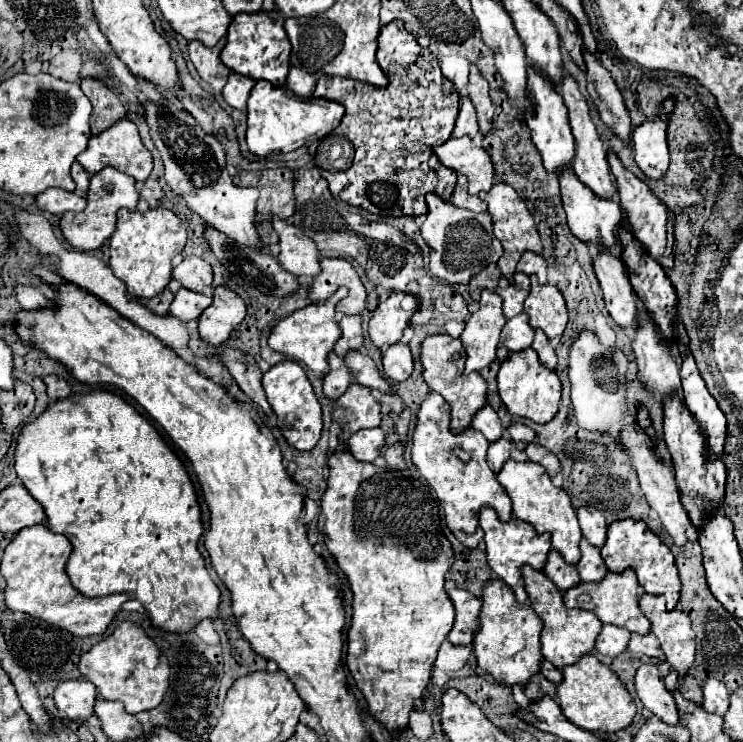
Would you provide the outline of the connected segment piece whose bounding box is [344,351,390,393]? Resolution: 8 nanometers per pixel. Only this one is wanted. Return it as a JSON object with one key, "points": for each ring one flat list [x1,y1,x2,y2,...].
{"points":[[354,351,354,353,348,353,346,355,346,367,350,369,352,377,364,385,364,387,374,387,374,389,380,389,380,391,388,391,390,383,386,379,382,379,378,367,374,365,374,361,366,355,366,353,360,353,360,351]]}

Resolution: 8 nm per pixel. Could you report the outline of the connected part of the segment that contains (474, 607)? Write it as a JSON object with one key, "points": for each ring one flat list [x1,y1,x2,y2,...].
{"points":[[450,589,448,597,456,607,456,621,452,631,448,633,448,641,454,645,470,645,472,635,478,627,478,613,480,613,480,599,474,597,470,591,464,589]]}

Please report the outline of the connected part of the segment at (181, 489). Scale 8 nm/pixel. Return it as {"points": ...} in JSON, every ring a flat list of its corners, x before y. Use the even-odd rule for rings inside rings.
{"points":[[96,389,92,393,72,395,72,397,66,397,62,401,52,403,38,419,34,419,26,427,22,427,14,461,16,461,16,473,18,473,20,483,44,507,48,529,52,533,62,533,62,535,70,537,72,553,70,553,68,563,66,563,66,573,70,577,70,583,78,591,82,591,86,597,104,597,104,595,112,595,112,593,126,593,126,595,138,599,144,605,146,613,150,615,150,621,152,621,154,629,172,631,172,633,178,633,178,635,190,633,204,619,218,617,220,589,210,579,210,575,204,567,204,557,198,553,198,539,202,535,202,523,200,523,200,507,198,507,198,501,196,501,192,481,190,481,182,461,164,443,160,433,134,407,130,407,122,397,118,397,110,391]]}

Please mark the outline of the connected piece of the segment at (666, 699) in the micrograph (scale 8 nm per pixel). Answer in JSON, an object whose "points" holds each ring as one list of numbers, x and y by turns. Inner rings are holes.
{"points":[[652,663,640,665,640,669,634,675,634,685,636,685,636,693,642,701,642,705,650,713,654,713,656,717,660,717,662,721,666,721,670,725,678,723,676,703,672,699,672,693,664,687,662,679,658,677,656,665,652,665]]}

